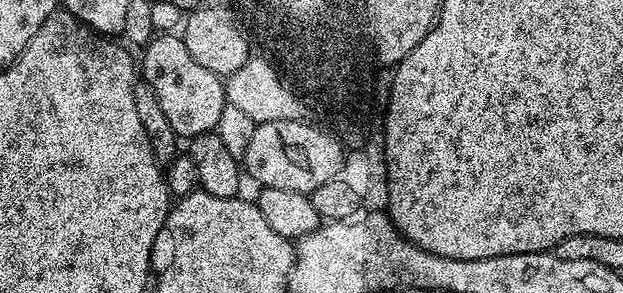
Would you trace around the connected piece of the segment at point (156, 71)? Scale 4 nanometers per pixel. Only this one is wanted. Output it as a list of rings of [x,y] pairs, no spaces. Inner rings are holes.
[[[159,34],[142,49],[141,80],[148,84],[161,102],[161,111],[169,126],[173,126],[176,137],[194,138],[214,132],[221,122],[221,110],[227,105],[227,89],[218,74],[199,65],[189,54],[182,35]]]

